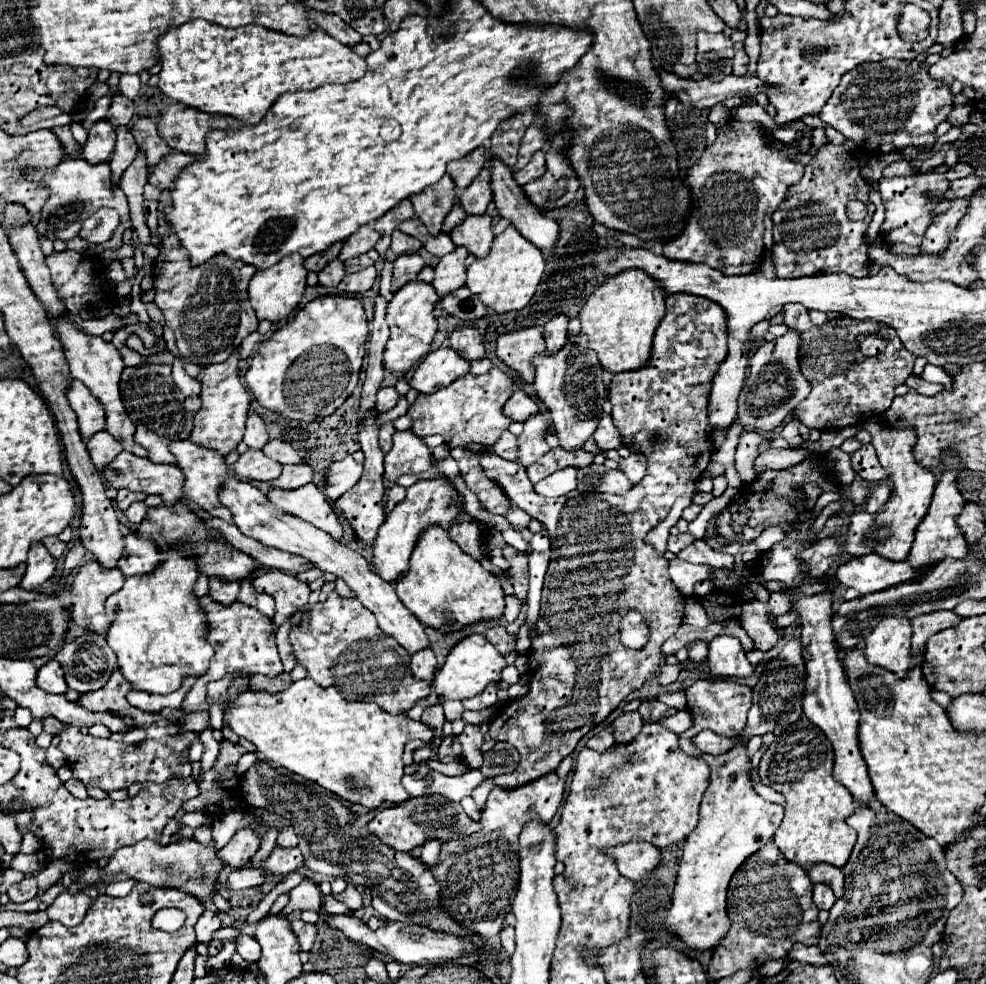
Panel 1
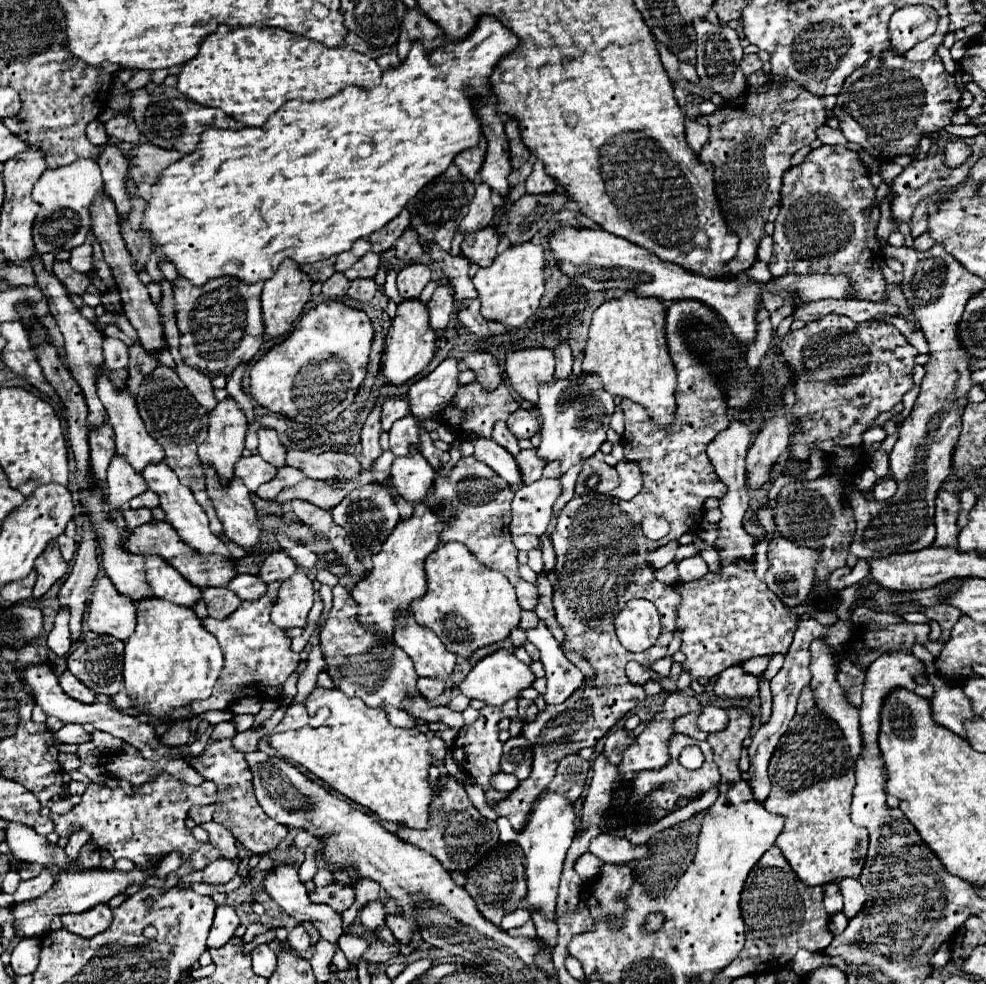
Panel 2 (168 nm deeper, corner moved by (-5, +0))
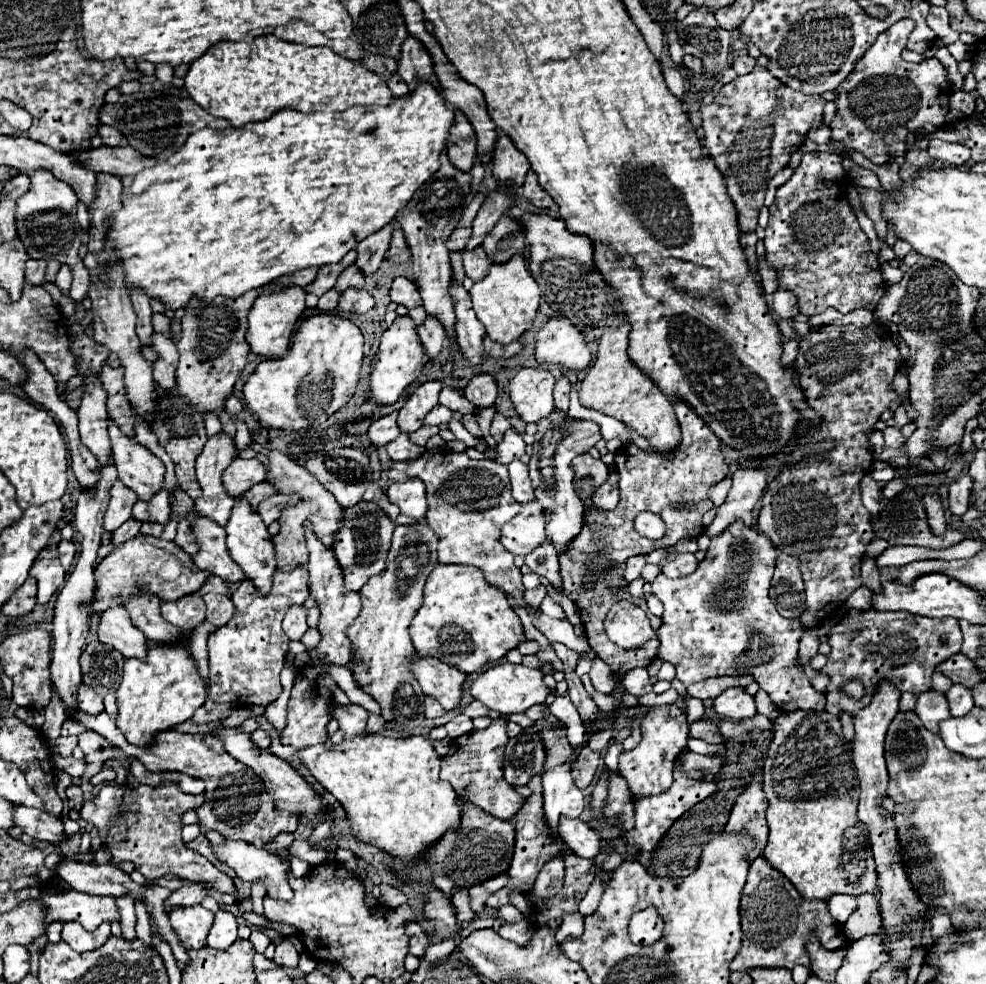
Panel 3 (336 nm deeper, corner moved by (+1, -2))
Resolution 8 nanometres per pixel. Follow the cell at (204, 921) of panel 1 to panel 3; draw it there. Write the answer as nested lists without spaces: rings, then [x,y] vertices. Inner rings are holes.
[[[219,909],[215,913],[215,921],[213,921],[213,927],[209,931],[207,945],[211,949],[225,951],[227,947],[231,947],[235,943],[235,939],[237,939],[237,919],[235,919],[235,915]]]

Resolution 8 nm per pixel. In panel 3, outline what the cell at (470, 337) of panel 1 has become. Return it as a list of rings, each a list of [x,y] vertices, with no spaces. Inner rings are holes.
[[[477,375],[471,379],[471,383],[465,387],[465,397],[477,407],[477,413],[481,409],[487,409],[495,403],[497,397],[497,383],[493,375]]]

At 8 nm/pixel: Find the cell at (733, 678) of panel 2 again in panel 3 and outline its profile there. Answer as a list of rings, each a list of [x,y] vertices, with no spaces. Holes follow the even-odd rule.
[[[731,687],[731,689],[723,691],[715,699],[713,709],[725,719],[747,719],[747,717],[757,715],[753,697],[749,693],[745,693],[741,687]]]

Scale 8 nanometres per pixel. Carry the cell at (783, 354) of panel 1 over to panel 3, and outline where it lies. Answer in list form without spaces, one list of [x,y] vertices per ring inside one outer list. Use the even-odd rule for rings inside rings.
[[[737,469],[737,473],[733,473],[733,487],[725,503],[715,509],[717,515],[713,523],[705,529],[705,535],[717,537],[735,521],[743,521],[745,525],[751,525],[753,509],[757,501],[763,497],[765,487],[767,487],[765,469]]]

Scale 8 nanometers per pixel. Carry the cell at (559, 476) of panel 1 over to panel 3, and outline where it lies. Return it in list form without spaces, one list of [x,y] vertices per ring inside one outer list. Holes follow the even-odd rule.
[[[531,501],[501,529],[501,543],[509,553],[525,557],[545,541],[543,529],[545,523],[539,513],[539,503]]]

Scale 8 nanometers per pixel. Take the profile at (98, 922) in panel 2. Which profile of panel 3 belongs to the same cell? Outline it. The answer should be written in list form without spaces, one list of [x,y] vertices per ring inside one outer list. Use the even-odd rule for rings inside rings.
[[[71,923],[71,925],[63,925],[63,931],[61,931],[61,939],[79,953],[87,953],[103,947],[109,935],[111,935],[109,925],[101,925],[95,933],[87,933],[81,925]]]

